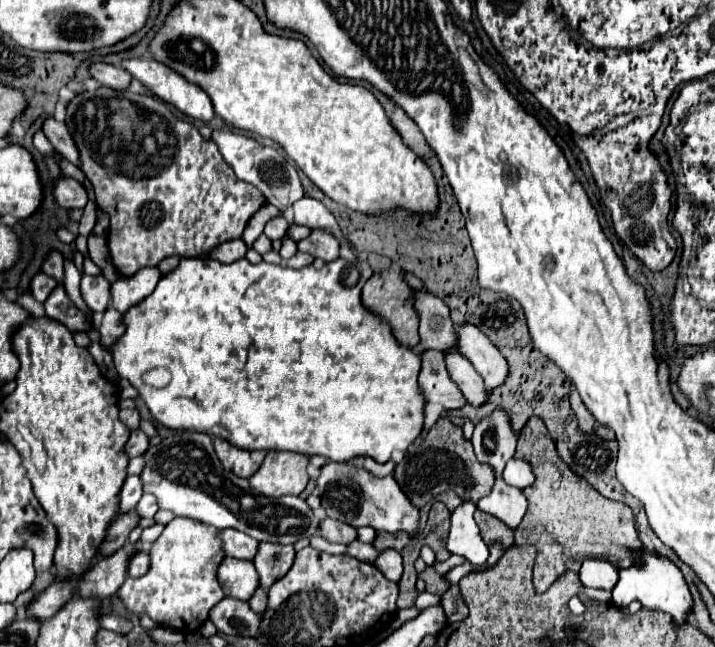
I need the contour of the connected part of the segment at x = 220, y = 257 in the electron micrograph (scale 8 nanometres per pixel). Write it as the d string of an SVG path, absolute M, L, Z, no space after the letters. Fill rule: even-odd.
M233 239L233 241L229 241L229 243L223 243L223 245L215 247L215 249L209 253L209 257L211 257L211 259L217 259L217 261L221 261L221 263L233 263L233 261L237 261L237 259L243 259L245 253L247 253L247 245L245 245L243 241L239 241L239 239Z

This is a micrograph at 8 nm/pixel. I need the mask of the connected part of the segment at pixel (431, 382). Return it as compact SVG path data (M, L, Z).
M425 351L419 373L419 389L425 397L424 427L432 427L440 418L441 411L457 409L465 405L463 393L449 379L443 353Z

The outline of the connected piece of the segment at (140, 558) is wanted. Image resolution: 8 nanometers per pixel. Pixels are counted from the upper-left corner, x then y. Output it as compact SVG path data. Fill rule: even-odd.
M137 551L133 559L129 559L129 577L141 577L149 569L149 555L143 551Z

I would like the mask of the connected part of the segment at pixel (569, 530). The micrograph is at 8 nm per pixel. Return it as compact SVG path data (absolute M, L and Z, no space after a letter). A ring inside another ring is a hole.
M529 417L519 435L515 457L531 463L535 475L533 485L523 489L529 509L515 529L515 545L537 547L533 569L533 587L537 593L545 593L565 571L577 573L585 559L605 559L617 569L631 565L631 549L637 551L643 547L633 525L633 511L625 503L603 497L583 477L577 477L557 455L555 443L539 417Z

